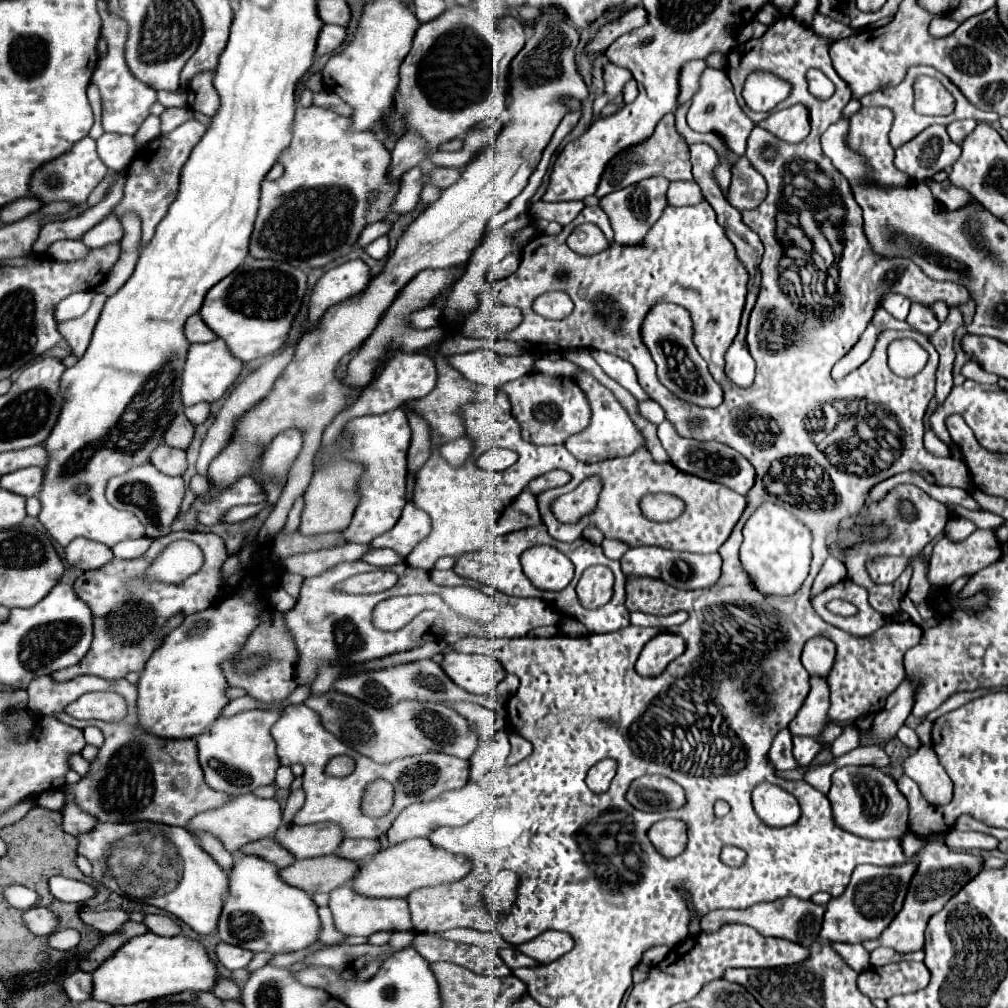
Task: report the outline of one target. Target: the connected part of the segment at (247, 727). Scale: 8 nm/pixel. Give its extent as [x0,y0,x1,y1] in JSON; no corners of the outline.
[197,710,281,796]

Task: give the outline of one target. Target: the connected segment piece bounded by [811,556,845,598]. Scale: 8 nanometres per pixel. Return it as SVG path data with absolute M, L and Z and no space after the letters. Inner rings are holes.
M829 556L825 560L825 564L821 566L821 570L819 570L819 574L811 586L811 598L815 598L815 594L823 592L823 588L829 588L831 584L837 584L843 578L845 578L845 564L839 562L837 558Z

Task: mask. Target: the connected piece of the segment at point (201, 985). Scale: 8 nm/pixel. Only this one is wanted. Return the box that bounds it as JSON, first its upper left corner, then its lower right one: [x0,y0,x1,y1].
[91,932,217,1004]

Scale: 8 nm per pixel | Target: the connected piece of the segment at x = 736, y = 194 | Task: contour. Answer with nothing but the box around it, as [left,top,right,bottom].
[727,156,767,212]

